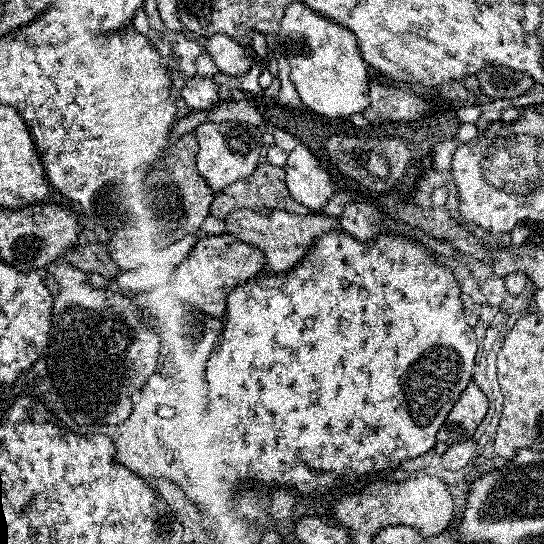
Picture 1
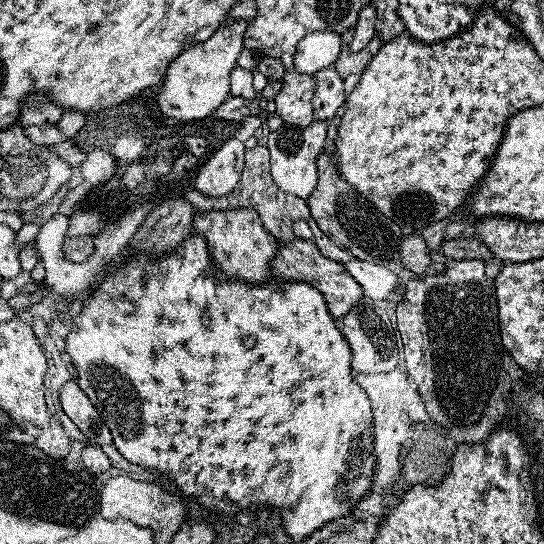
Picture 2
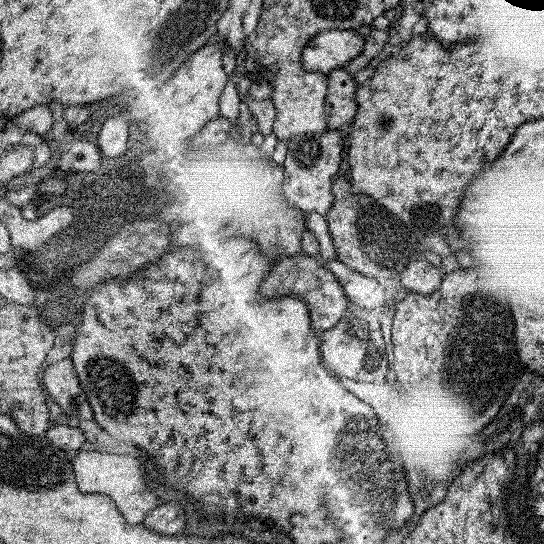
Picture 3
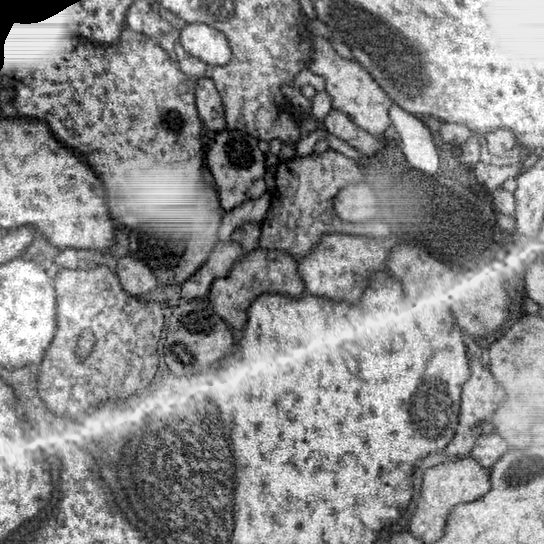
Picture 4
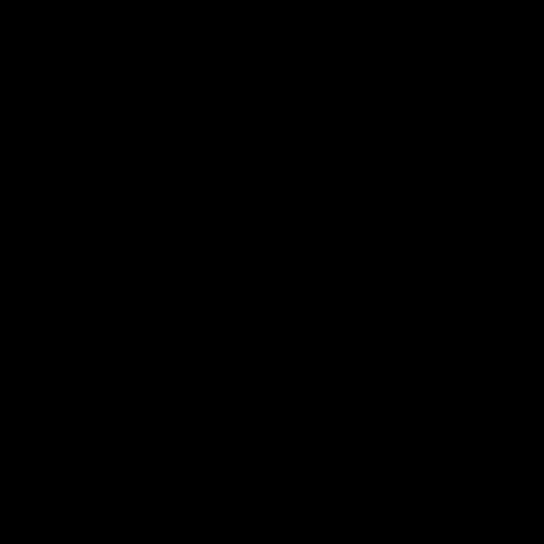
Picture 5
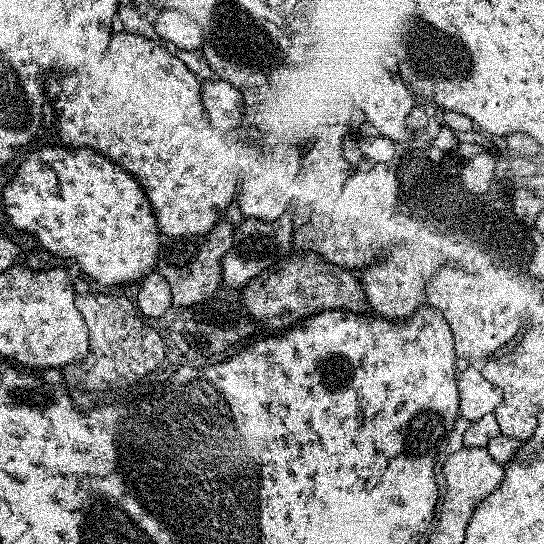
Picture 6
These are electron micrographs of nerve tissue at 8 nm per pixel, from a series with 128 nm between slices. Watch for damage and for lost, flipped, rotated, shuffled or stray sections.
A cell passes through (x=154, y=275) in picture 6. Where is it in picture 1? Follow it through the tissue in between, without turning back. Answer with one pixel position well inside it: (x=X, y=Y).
(x=127, y=250)

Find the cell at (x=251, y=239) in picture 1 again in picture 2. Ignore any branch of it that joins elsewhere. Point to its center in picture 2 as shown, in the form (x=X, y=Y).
(x=242, y=245)

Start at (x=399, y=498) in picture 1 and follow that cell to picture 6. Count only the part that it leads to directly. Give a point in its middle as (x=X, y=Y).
(x=473, y=475)

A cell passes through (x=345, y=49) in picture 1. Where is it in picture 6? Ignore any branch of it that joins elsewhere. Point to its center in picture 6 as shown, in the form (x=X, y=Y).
(x=386, y=98)

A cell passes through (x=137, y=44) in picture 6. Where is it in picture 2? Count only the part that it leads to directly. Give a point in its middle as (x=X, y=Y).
(x=420, y=121)

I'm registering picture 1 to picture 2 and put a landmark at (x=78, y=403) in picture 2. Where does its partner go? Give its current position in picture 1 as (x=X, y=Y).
(x=471, y=396)

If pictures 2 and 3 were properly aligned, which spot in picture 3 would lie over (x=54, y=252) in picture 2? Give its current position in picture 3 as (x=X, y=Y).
(x=49, y=245)

